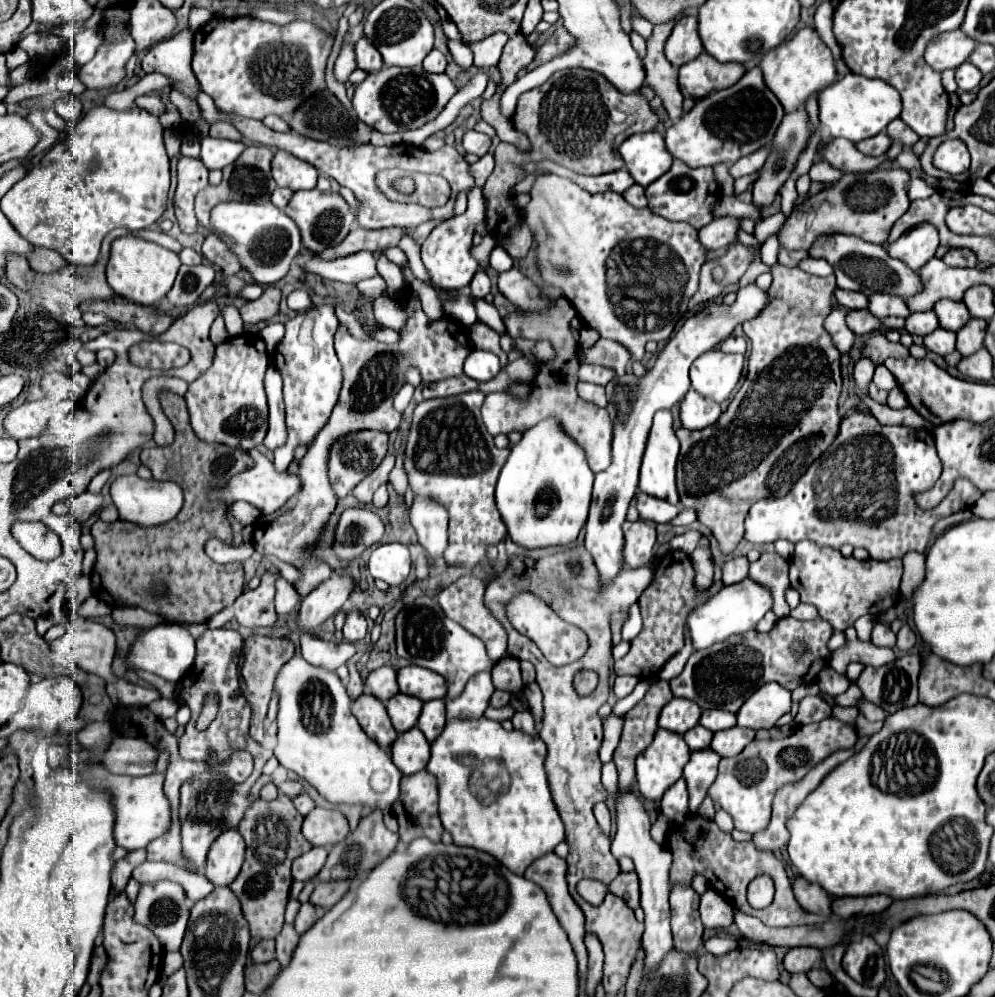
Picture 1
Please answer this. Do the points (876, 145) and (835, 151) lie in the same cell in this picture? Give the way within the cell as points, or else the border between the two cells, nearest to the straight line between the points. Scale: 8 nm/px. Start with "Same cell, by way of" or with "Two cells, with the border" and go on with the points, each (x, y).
Two cells, with the border (855, 143), (856, 148), (859, 148), (860, 152), (866, 153), (868, 156), (881, 156), (882, 154), (886, 153)

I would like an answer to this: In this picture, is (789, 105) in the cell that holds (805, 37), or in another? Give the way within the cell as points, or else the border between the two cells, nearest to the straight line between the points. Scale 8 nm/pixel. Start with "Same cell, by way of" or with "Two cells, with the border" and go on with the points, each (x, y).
Same cell, by way of (793, 71)

